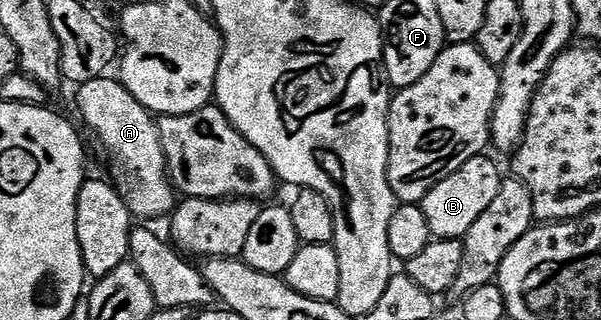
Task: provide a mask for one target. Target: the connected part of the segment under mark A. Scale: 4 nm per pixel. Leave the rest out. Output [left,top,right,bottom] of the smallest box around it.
[76,76,178,220]

